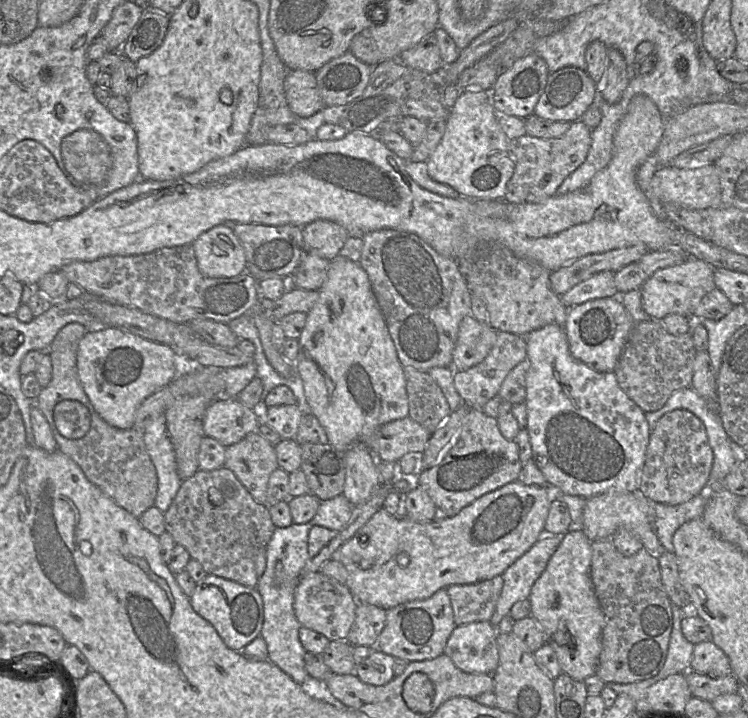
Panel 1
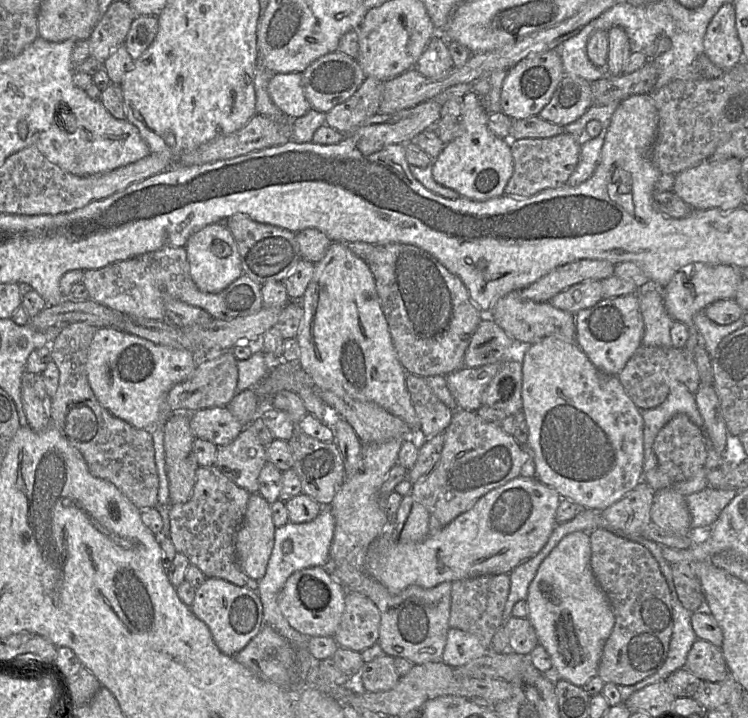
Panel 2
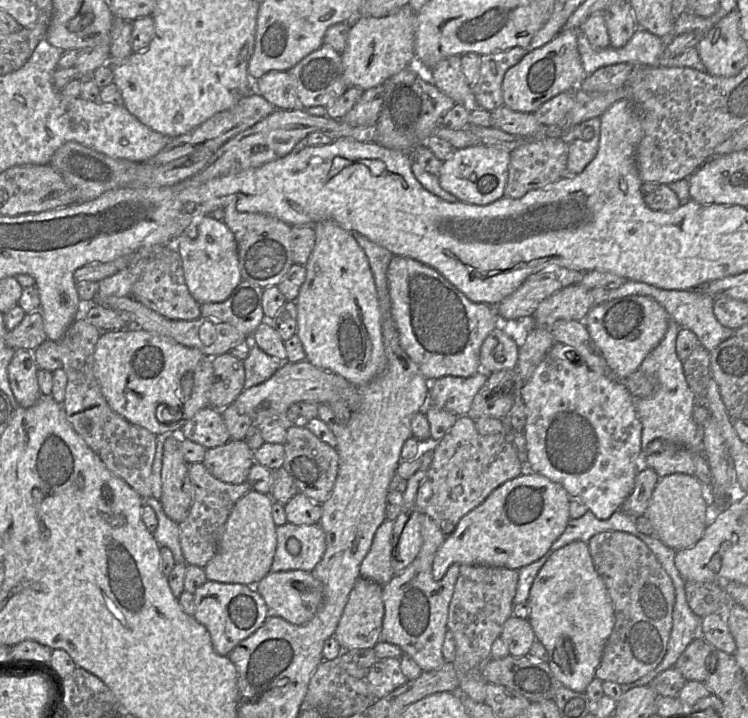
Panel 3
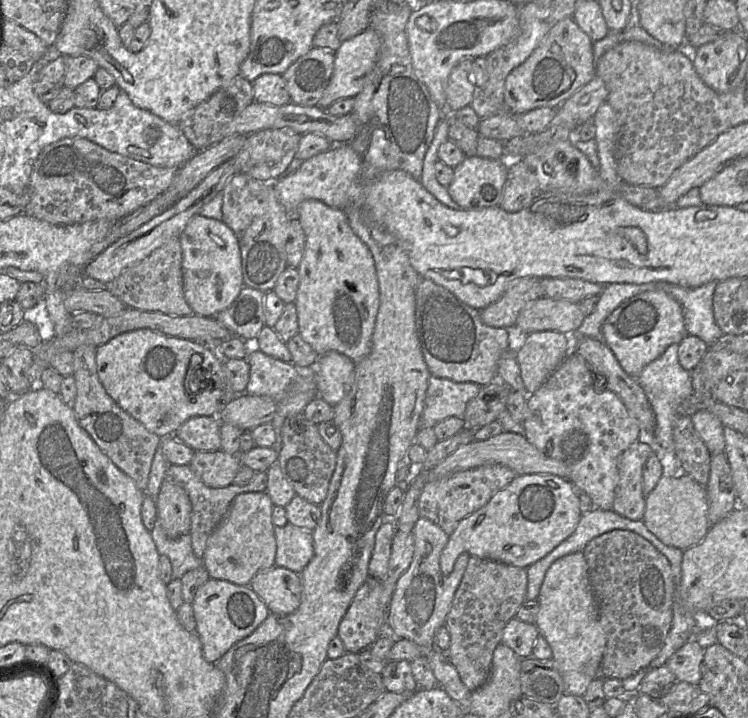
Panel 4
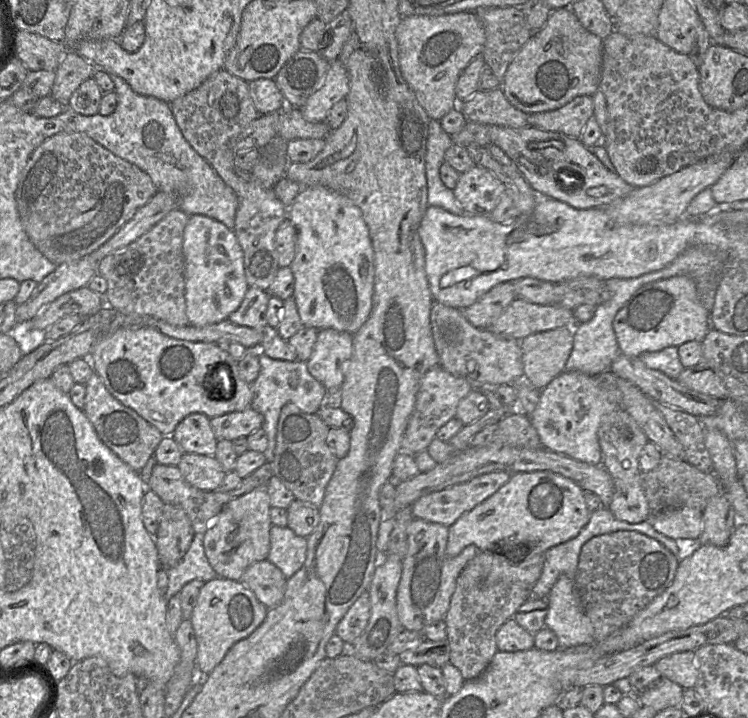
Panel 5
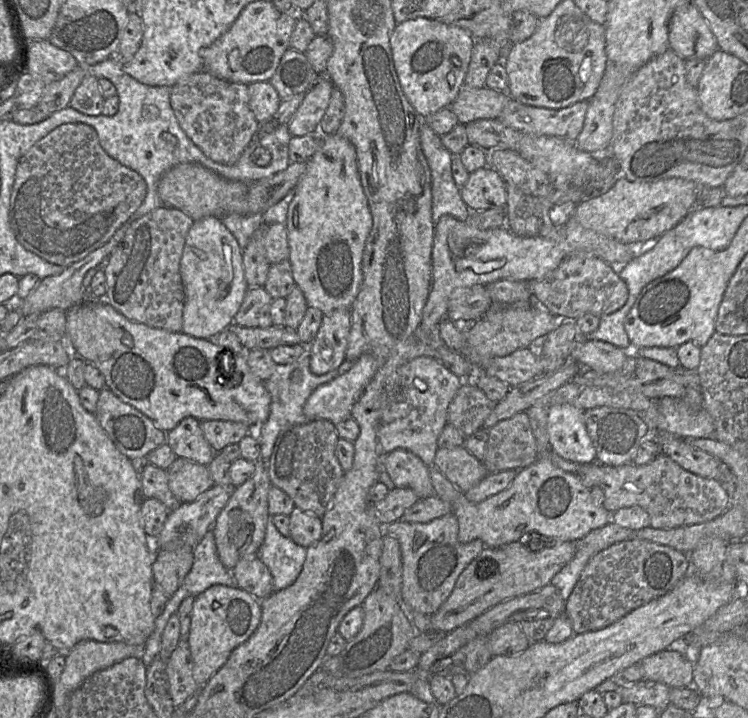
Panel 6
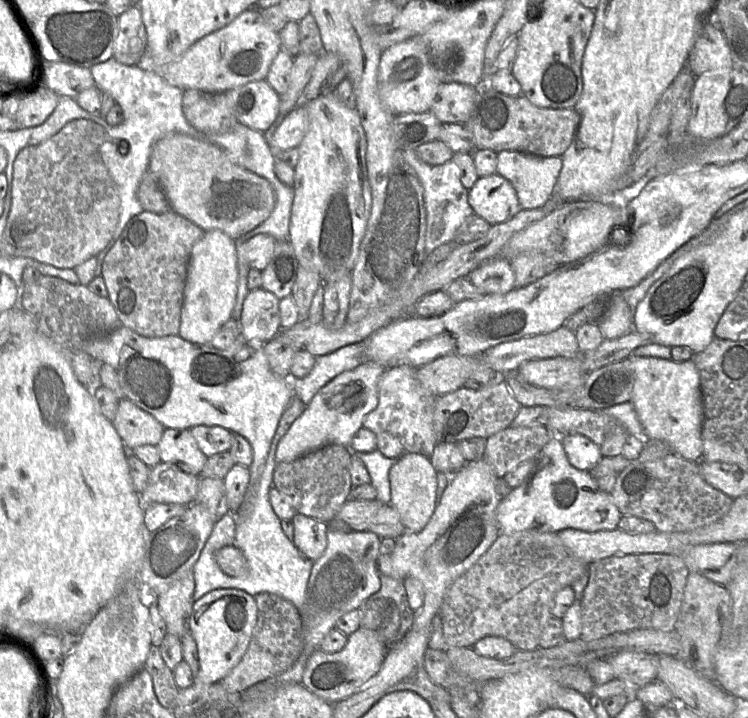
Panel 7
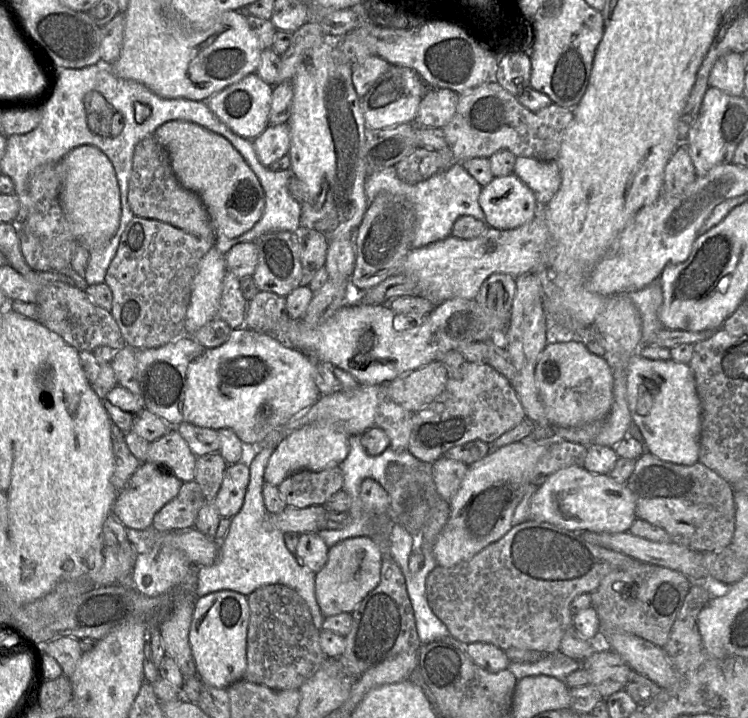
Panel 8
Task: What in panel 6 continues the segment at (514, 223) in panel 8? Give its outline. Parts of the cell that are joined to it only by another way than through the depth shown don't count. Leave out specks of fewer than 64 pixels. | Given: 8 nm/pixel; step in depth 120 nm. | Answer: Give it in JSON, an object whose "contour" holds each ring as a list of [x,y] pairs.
{"contour":[[[485,166],[469,174],[465,185],[460,189],[461,198],[472,211],[484,211],[493,207],[505,207],[507,202],[506,185],[499,173],[491,166]]]}

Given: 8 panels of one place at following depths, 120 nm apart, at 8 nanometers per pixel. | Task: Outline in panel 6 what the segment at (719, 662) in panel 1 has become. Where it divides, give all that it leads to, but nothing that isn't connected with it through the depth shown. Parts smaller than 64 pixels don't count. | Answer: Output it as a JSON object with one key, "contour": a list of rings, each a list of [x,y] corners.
{"contour":[[[682,647],[668,648],[646,657],[640,662],[642,680],[652,680],[669,687],[693,685],[694,664]]]}

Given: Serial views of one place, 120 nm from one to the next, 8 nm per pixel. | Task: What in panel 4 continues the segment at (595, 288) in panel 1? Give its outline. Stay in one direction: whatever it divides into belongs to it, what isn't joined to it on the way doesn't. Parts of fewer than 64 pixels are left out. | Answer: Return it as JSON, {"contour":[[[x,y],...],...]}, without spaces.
{"contour":[[[540,297],[520,311],[513,326],[528,334],[537,331],[571,334],[579,328],[584,318],[578,303]]]}

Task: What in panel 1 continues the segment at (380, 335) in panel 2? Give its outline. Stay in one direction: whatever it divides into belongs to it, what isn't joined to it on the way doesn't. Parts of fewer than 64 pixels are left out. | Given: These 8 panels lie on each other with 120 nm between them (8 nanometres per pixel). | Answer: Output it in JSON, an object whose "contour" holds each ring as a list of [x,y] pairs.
{"contour":[[[338,254],[330,261],[326,279],[318,289],[318,292],[319,297],[313,307],[308,311],[306,324],[298,338],[298,355],[295,361],[295,369],[302,381],[302,406],[305,411],[311,412],[318,419],[326,432],[328,443],[337,450],[345,452],[348,447],[356,442],[367,445],[368,439],[381,425],[408,416],[409,409],[404,367],[398,359],[394,343],[390,337],[385,319],[372,290],[369,277],[358,262],[354,262]]]}

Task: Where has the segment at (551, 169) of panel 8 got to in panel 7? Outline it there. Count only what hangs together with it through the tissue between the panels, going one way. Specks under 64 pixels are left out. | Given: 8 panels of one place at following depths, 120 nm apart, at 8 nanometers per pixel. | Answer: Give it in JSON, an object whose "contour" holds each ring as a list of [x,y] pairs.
{"contour":[[[502,150],[497,152],[497,157],[496,173],[511,182],[522,209],[540,207],[553,197],[562,168],[561,156],[538,156],[515,150]]]}

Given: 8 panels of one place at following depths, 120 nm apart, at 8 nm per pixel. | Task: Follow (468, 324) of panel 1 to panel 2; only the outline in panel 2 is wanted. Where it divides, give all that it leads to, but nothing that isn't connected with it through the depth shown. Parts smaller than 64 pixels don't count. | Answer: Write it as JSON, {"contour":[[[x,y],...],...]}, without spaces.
{"contour":[[[481,319],[466,349],[463,368],[476,368],[498,362],[502,359],[513,361],[508,359],[508,349],[512,346],[513,342],[515,341],[495,322]]]}

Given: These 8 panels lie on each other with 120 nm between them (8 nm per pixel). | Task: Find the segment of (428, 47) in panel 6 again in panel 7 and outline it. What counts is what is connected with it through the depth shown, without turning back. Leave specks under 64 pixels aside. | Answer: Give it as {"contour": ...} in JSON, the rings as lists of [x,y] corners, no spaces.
{"contour":[[[414,36],[382,51],[378,71],[379,95],[394,115],[430,111],[442,80],[421,36]]]}

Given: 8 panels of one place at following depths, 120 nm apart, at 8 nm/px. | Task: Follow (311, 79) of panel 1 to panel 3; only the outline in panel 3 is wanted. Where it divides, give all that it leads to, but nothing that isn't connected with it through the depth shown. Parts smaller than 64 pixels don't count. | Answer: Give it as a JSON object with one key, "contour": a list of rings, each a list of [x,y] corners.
{"contour":[[[271,71],[252,86],[251,93],[258,93],[275,109],[293,110],[299,107],[294,80],[287,71]]]}

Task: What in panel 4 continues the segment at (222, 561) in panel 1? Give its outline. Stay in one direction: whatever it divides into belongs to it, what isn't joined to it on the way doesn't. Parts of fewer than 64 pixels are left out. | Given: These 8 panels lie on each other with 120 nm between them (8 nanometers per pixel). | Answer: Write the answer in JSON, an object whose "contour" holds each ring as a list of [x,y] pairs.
{"contour":[[[168,465],[165,477],[168,477],[173,482],[180,485],[187,493],[191,506],[191,524],[189,530],[189,536],[191,538],[191,546],[194,555],[202,559],[206,543],[225,516],[232,500],[239,494],[247,492],[264,492],[267,487],[267,471],[256,472],[251,481],[244,486],[237,486],[230,484],[223,488],[209,488],[203,484],[203,482],[194,474],[189,465]]]}

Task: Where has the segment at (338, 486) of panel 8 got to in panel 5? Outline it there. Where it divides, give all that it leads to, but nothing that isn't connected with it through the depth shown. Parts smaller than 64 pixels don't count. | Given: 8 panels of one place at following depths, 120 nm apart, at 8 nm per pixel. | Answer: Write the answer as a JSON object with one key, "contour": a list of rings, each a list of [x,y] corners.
{"contour":[[[293,403],[285,404],[278,419],[271,462],[273,475],[292,492],[295,499],[317,508],[322,504],[338,460],[326,443],[329,429],[317,414],[303,413]]]}

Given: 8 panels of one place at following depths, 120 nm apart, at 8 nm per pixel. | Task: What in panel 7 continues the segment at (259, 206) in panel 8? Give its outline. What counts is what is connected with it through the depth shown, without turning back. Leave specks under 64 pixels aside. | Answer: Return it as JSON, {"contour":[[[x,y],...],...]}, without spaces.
{"contour":[[[170,133],[152,148],[149,172],[157,179],[174,213],[201,229],[221,230],[235,240],[257,227],[272,213],[276,195],[265,178],[234,163],[207,138]]]}

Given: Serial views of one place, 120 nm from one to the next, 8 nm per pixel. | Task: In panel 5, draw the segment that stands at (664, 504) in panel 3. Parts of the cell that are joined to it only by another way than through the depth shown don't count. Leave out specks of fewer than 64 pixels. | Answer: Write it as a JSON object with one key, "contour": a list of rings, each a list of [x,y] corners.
{"contour":[[[693,507],[653,513],[649,521],[657,532],[673,540],[698,540],[703,531],[703,511]]]}

